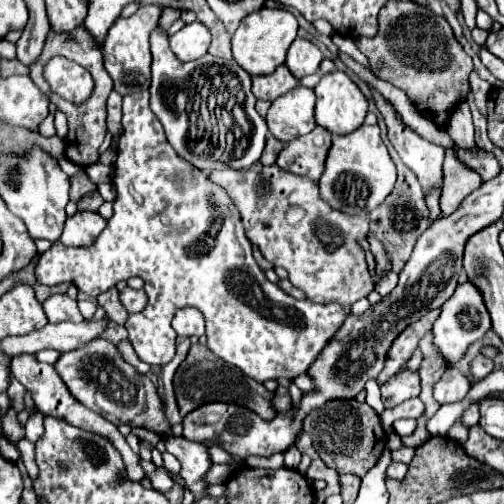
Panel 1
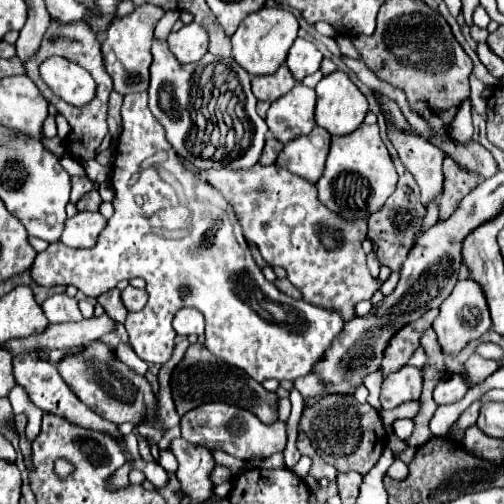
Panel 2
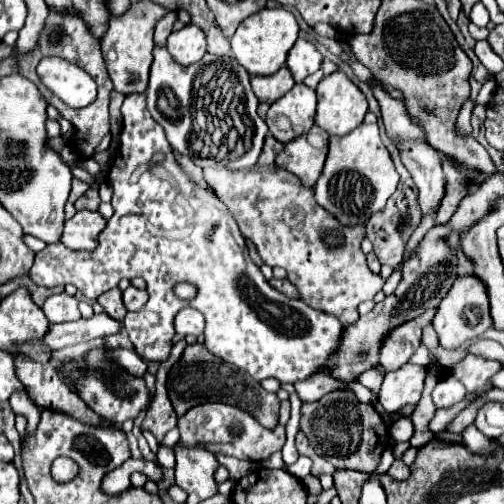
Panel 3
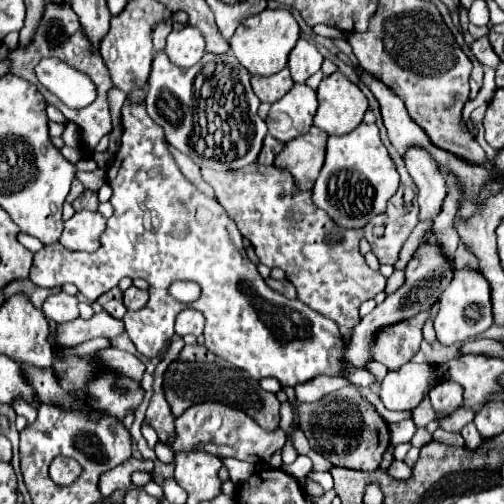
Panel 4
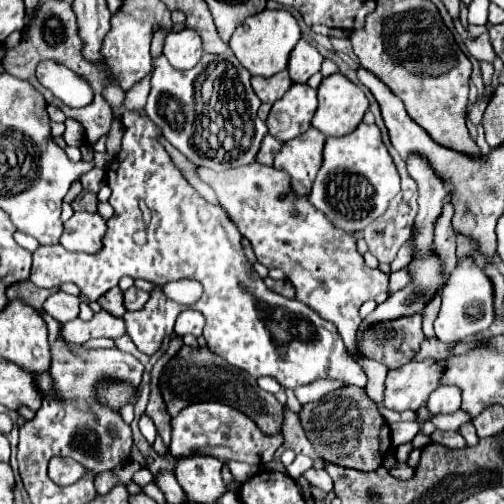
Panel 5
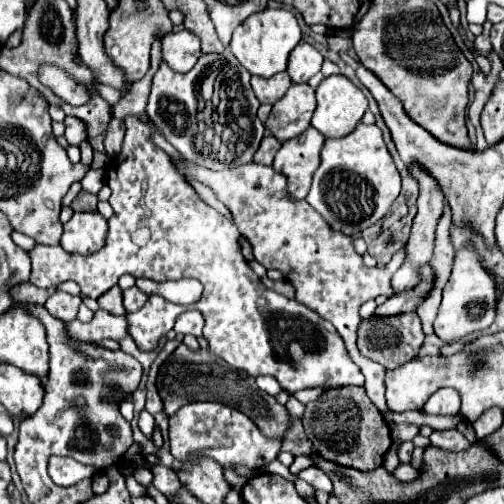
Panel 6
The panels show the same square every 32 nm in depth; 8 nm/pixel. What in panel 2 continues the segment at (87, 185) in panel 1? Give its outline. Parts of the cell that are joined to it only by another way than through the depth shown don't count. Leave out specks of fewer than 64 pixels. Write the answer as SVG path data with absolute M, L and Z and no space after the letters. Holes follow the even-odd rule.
M74 176L72 178L72 192L70 192L70 202L78 202L86 192L90 192L90 190L94 190L96 188L96 184L94 182L90 182L86 176Z

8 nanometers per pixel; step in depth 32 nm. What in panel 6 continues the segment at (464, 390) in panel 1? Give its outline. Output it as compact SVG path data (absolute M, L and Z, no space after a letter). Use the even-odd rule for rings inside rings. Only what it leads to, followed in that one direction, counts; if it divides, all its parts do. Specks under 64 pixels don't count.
M454 388L436 390L424 404L426 414L456 414L460 410L460 394Z

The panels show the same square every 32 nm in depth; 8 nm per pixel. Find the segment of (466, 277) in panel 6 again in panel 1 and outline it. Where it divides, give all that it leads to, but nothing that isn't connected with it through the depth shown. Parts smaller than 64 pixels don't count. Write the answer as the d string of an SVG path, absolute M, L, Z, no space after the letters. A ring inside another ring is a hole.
M466 282L466 284L460 284L452 294L452 298L448 298L442 304L442 314L438 316L432 328L432 334L434 334L432 344L438 350L438 354L446 360L446 364L454 364L462 360L468 346L480 340L488 330L490 330L490 316L488 316L488 310L484 308L484 300L480 292L476 292L476 286Z

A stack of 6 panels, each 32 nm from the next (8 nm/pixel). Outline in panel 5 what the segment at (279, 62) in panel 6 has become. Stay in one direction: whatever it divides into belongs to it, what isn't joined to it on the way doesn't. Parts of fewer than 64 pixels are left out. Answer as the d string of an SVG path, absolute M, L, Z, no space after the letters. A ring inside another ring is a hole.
M280 8L280 10L262 10L254 16L248 16L232 34L230 38L230 48L238 62L252 74L252 76L274 76L280 70L288 66L288 56L296 42L300 40L300 26L296 18Z

